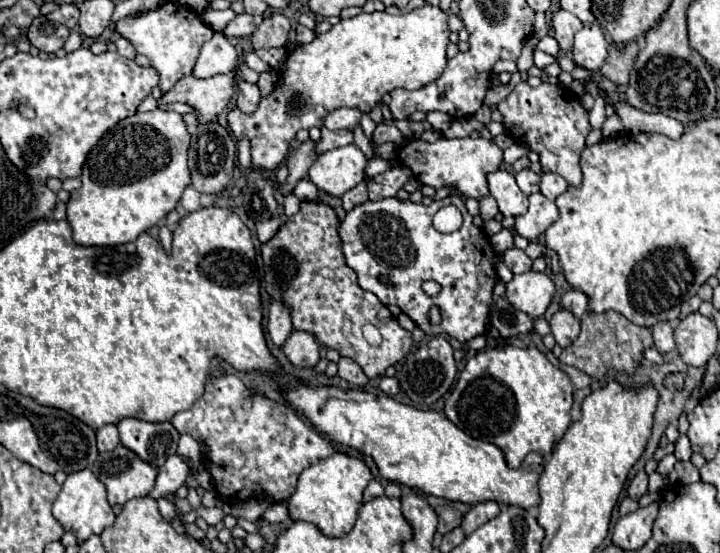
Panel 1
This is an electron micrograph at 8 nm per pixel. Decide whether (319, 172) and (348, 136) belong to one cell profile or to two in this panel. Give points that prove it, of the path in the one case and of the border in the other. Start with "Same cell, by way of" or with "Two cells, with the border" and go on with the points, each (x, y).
Two cells, with the border (319, 154), (325, 153), (326, 151), (332, 149), (337, 149), (338, 147), (345, 147), (346, 145), (351, 145), (352, 143), (354, 143)

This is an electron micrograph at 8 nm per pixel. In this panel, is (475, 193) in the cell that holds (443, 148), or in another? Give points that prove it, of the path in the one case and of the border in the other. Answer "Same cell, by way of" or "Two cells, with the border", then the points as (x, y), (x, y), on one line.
Same cell, by way of (477, 180), (471, 190)

